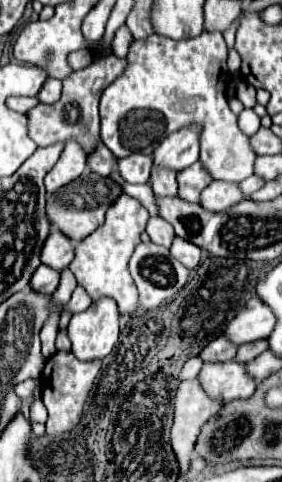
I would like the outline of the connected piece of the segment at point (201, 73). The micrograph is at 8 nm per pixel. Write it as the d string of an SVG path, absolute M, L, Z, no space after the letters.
M204 32L196 40L170 40L154 34L144 42L134 42L128 52L128 70L124 70L124 74L116 78L116 82L112 82L112 86L108 86L100 98L100 134L104 146L108 146L108 150L118 158L130 156L134 152L152 154L156 146L160 146L160 142L174 130L200 126L199 161L204 164L204 168L210 170L214 180L242 182L244 178L252 176L258 156L252 150L250 136L246 136L238 128L238 116L234 116L228 108L226 92L230 84L230 74L226 58L228 50L222 34Z

